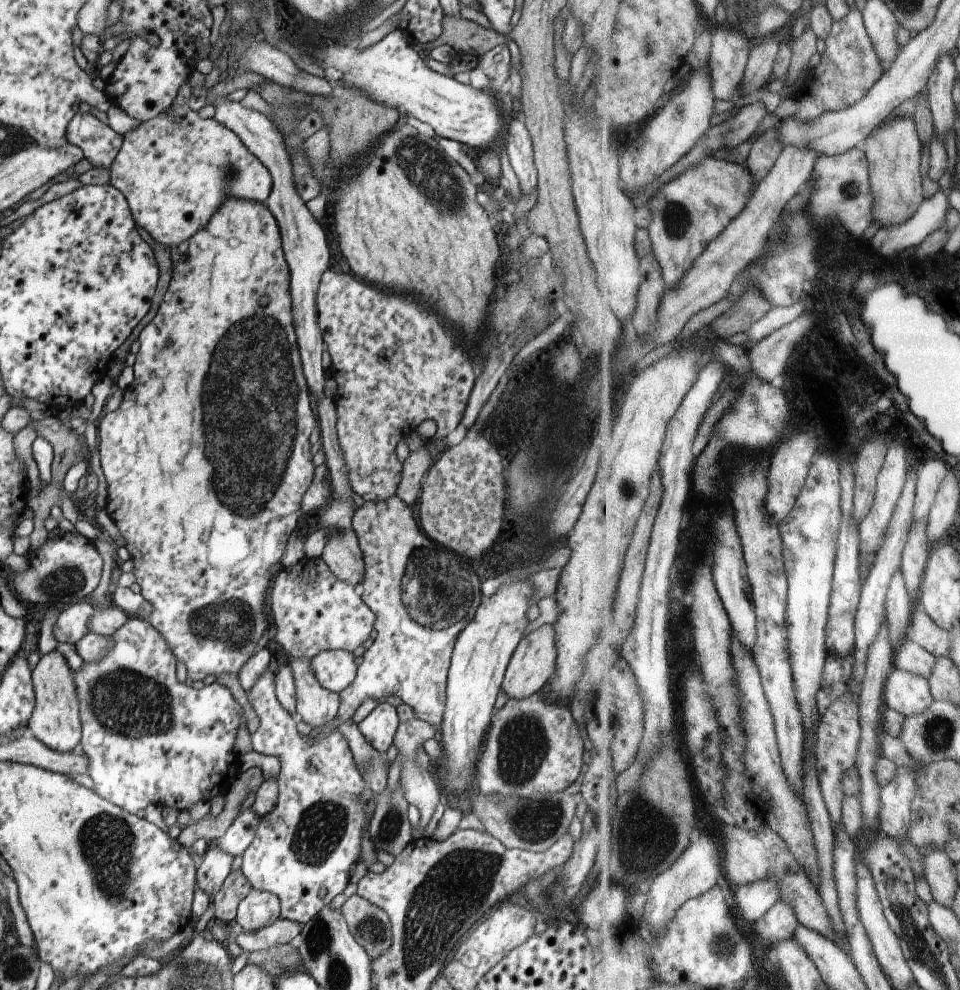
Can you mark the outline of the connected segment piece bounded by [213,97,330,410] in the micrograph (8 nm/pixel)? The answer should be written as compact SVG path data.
M221 97L216 98L214 106L215 116L213 119L234 132L242 144L266 166L272 175L273 187L266 204L278 223L284 256L291 272L290 294L294 328L301 354L303 373L311 395L311 402L314 404L313 408L316 410L320 398L325 397L324 376L327 372L322 365L324 343L320 326L318 326L318 308L316 308L316 294L318 294L322 274L330 268L330 249L328 249L324 228L296 192L294 170L292 170L289 152L285 147L280 130L264 114L242 106L240 102L230 102L228 98Z

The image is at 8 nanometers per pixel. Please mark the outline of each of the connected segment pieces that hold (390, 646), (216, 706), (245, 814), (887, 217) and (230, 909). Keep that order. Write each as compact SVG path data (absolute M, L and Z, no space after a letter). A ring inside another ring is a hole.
M396 495L386 500L359 501L351 519L365 562L366 573L359 593L364 604L374 613L373 628L376 630L376 639L364 652L362 664L357 666L356 678L352 684L338 693L337 715L332 724L322 728L320 735L328 736L338 725L350 720L364 700L378 700L392 695L410 705L416 719L432 724L440 733L451 656L458 635L472 622L481 604L480 580L472 565L464 562L463 557L446 550L444 546L422 534L423 530L418 528L410 506L406 506L406 502L402 502Z
M129 616L126 624L121 626L113 635L112 648L110 652L98 660L98 662L86 662L82 670L73 672L74 686L79 700L79 717L81 720L81 742L80 751L86 754L88 758L88 772L94 782L93 790L102 798L113 802L116 806L136 814L138 810L146 808L149 804L158 804L162 807L168 806L172 810L188 810L196 802L210 801L215 796L224 796L228 788L232 786L239 775L240 762L239 756L233 752L237 732L240 726L240 718L243 715L243 709L236 702L230 690L224 685L214 681L207 682L201 689L194 689L194 686L187 686L184 682L179 682L176 678L176 657L166 638L159 634L158 630L148 622L148 619L142 619L137 616Z
M247 808L236 817L216 844L218 848L230 852L234 857L241 855L252 844L257 826L258 816L252 812L252 808Z
M894 118L877 129L864 145L870 157L872 188L877 194L874 218L881 227L895 227L910 222L926 202L924 194L924 145L915 118Z
M241 869L232 871L226 877L222 888L211 899L214 905L213 914L219 923L234 923L237 917L236 908L252 889L252 884L246 880Z

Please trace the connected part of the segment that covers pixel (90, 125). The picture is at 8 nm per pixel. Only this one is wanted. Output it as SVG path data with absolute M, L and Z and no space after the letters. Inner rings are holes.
M76 111L66 127L68 143L79 146L92 166L110 168L122 143L123 134L118 134L109 124L100 121L90 112Z

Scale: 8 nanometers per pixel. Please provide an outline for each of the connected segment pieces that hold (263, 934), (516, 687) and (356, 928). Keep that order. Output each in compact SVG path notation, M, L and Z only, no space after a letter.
M278 918L266 928L240 932L236 935L236 944L244 952L270 951L279 945L296 943L301 930L297 921Z
M544 624L532 630L520 640L510 658L501 684L502 692L514 700L522 700L522 698L528 698L539 692L556 670L556 657L556 636L554 636L553 624Z
M354 894L340 909L352 936L366 950L371 961L392 946L392 922L382 908Z

